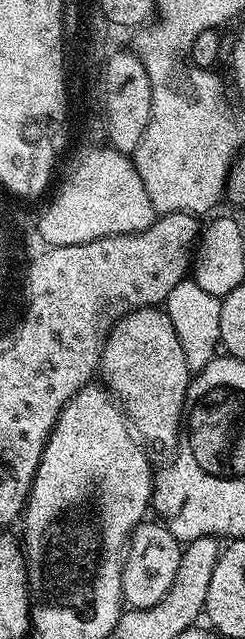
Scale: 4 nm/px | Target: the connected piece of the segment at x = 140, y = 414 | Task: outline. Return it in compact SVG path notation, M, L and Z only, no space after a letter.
M153 306L121 315L104 337L98 376L104 379L103 387L126 409L127 419L141 441L175 449L182 432L190 373L167 311Z

